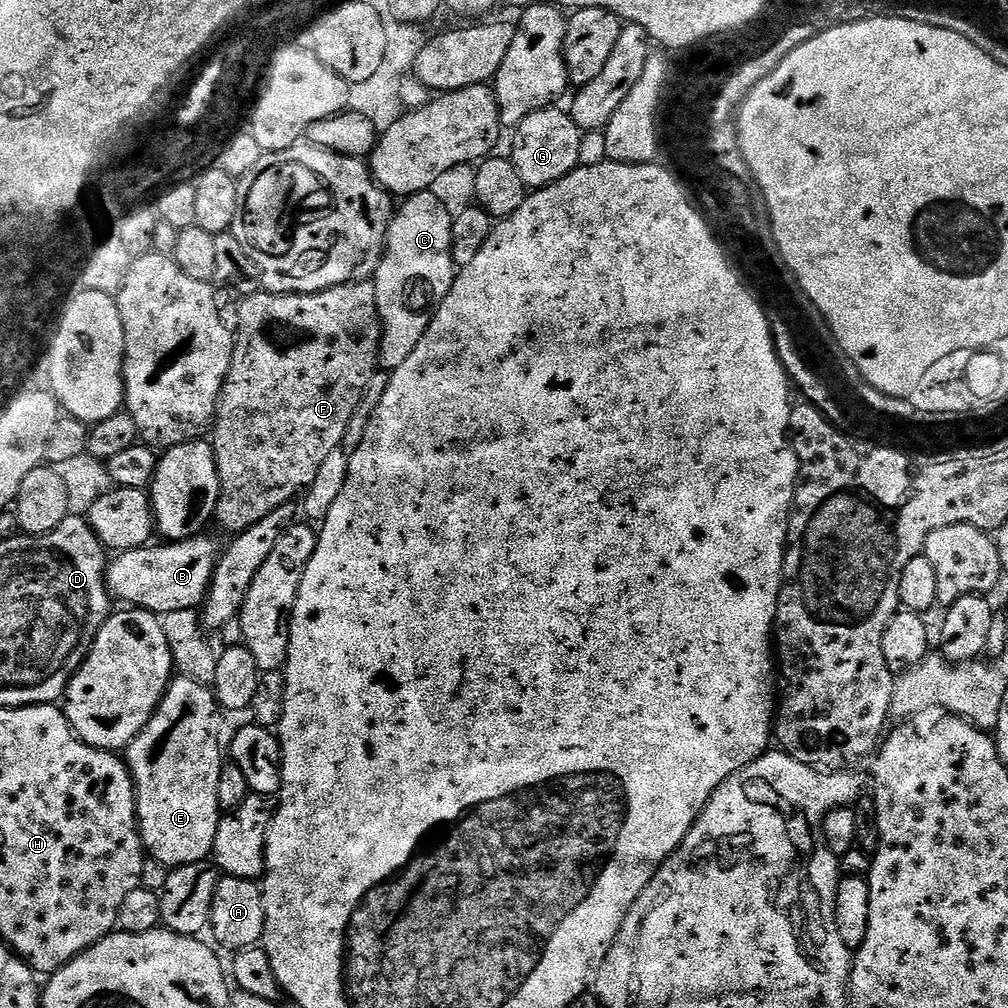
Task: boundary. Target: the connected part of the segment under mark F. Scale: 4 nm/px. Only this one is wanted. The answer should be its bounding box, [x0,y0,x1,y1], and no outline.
[210,280,382,534]

